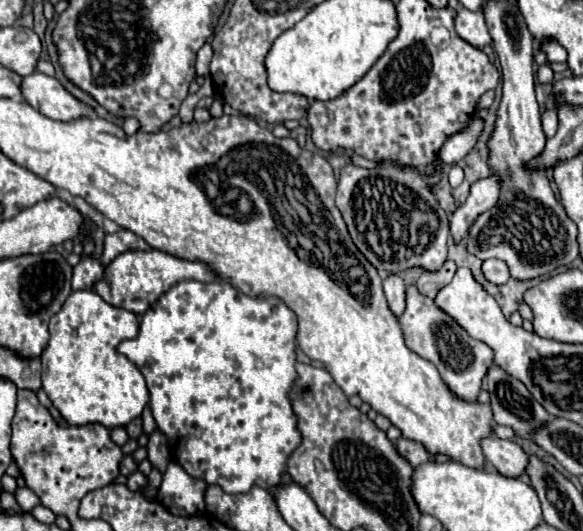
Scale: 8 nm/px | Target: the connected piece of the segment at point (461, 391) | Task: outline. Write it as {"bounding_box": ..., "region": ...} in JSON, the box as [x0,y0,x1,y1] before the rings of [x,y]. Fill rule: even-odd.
{"bounding_box":[398,286,494,402],"region":[[[414,286],[408,288],[406,310],[404,310],[404,316],[400,316],[398,322],[402,326],[406,346],[412,352],[416,352],[418,356],[430,360],[438,368],[438,372],[440,372],[442,380],[446,382],[446,386],[458,398],[474,402],[478,398],[478,394],[480,394],[482,380],[484,380],[488,368],[494,362],[492,348],[488,348],[480,340],[470,338],[462,326],[458,326],[446,312],[436,308],[432,298],[422,296]]]}

